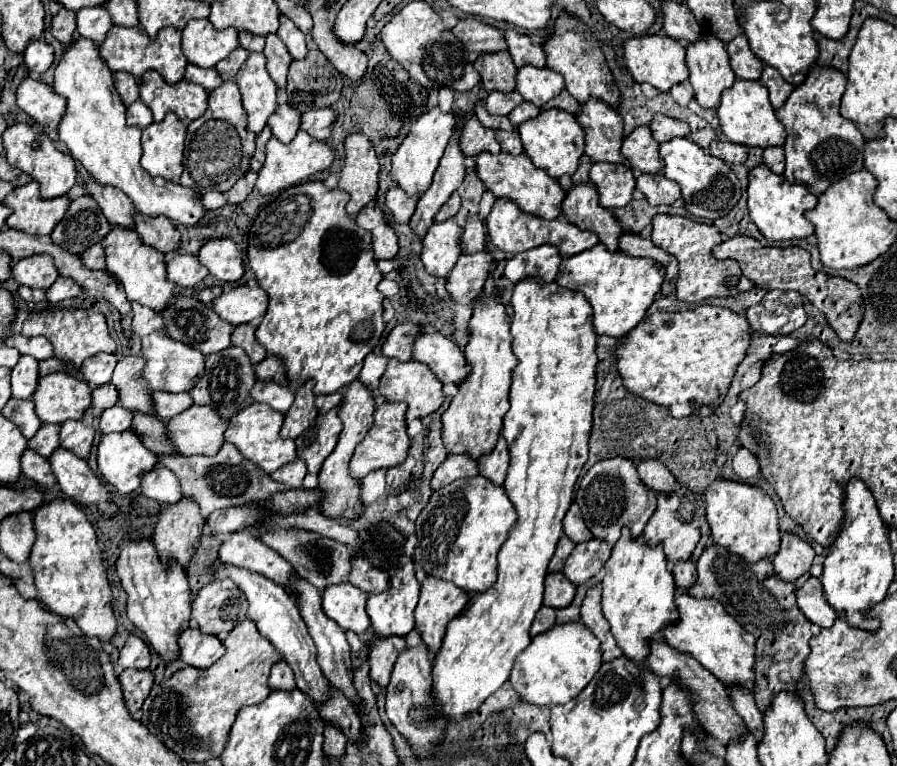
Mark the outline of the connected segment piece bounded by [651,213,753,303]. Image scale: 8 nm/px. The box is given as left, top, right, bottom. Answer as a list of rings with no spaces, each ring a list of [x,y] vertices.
[[[665,213],[655,215],[651,225],[651,241],[667,253],[675,255],[675,259],[679,261],[679,279],[675,285],[677,299],[687,303],[699,303],[707,297],[735,297],[753,287],[753,283],[741,273],[737,261],[719,261],[711,255],[711,249],[721,243],[721,233],[717,231],[717,227]]]

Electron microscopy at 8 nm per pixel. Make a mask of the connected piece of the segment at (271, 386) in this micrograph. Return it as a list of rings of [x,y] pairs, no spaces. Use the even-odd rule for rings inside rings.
[[[257,381],[251,389],[251,397],[257,403],[267,403],[279,413],[287,413],[287,409],[293,403],[293,389],[287,385],[279,385],[279,383]]]

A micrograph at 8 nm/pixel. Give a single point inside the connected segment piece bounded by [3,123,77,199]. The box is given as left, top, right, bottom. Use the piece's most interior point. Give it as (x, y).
(34, 153)

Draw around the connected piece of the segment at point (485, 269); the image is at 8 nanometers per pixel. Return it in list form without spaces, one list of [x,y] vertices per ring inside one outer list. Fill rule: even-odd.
[[[481,251],[477,255],[461,255],[445,283],[451,301],[459,305],[471,303],[483,291],[483,283],[491,271],[493,259],[487,253]]]

